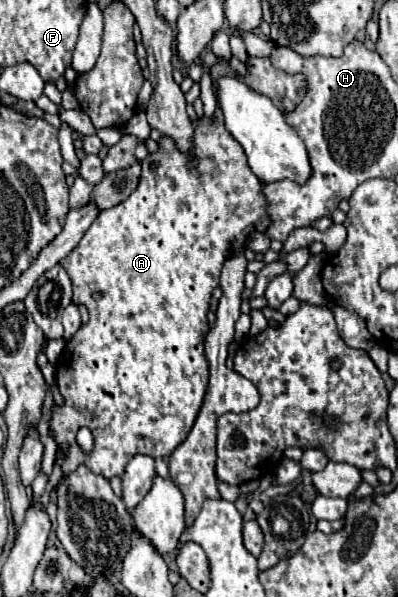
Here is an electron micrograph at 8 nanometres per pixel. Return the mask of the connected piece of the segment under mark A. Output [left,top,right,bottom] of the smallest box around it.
[50,110,270,480]

